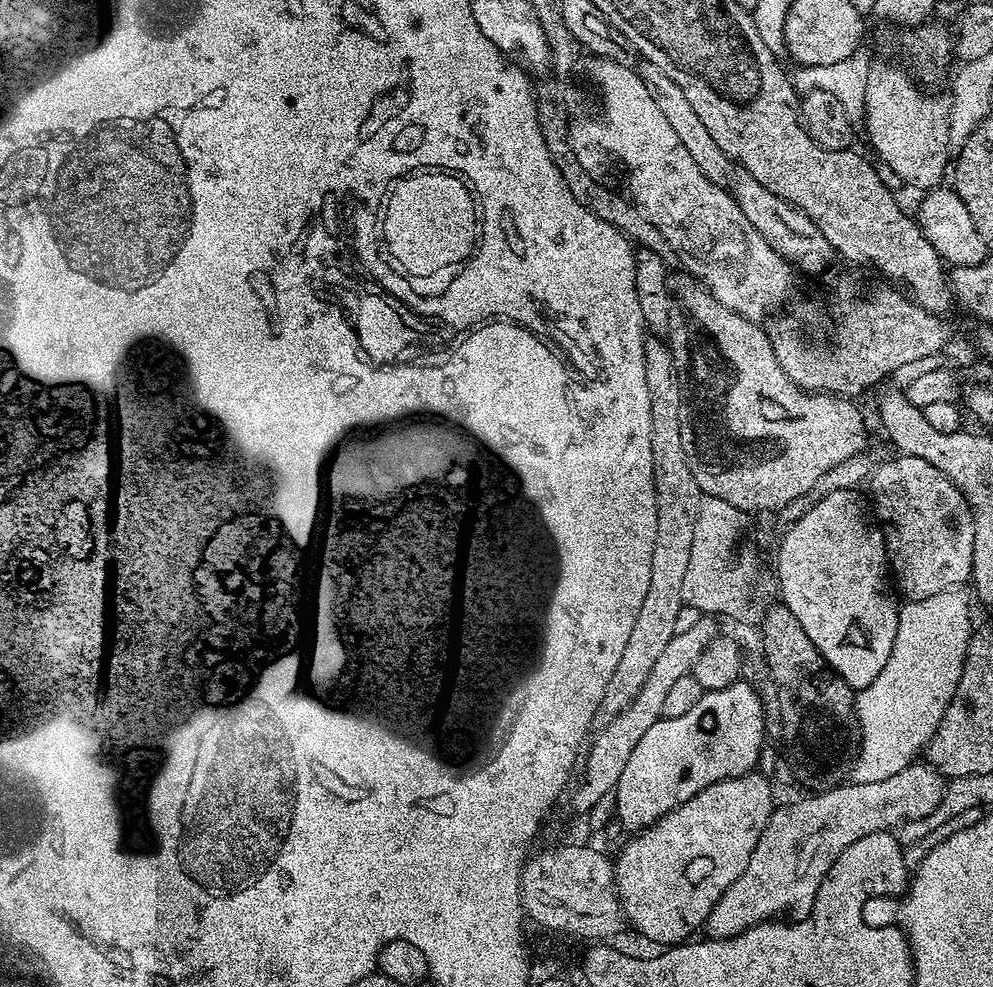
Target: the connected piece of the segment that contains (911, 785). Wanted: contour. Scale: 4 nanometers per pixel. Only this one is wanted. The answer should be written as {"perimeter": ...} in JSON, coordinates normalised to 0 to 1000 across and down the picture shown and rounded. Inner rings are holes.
{"perimeter":[[[919,772],[897,788],[888,788],[888,792],[846,792],[840,798],[812,804],[816,806],[799,815],[784,816],[771,833],[751,881],[739,890],[713,927],[712,947],[719,952],[734,952],[752,940],[784,929],[793,920],[817,921],[828,890],[856,853],[864,853],[872,845],[901,840],[901,835],[931,830],[949,813],[952,797],[952,787],[938,774]]]}

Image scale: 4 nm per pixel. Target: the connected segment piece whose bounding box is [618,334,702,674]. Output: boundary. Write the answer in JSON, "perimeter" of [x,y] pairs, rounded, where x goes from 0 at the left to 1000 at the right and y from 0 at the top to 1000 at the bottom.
{"perimeter":[[[657,338],[649,345],[649,362],[651,363],[651,391],[655,395],[655,460],[659,468],[659,501],[661,502],[661,540],[657,550],[657,568],[655,569],[655,594],[651,597],[651,606],[647,606],[647,618],[642,618],[642,626],[638,630],[638,638],[634,638],[634,650],[630,650],[630,659],[626,659],[626,667],[622,667],[622,682],[631,679],[653,679],[656,670],[667,663],[667,658],[683,638],[681,627],[685,624],[685,616],[689,612],[687,606],[687,590],[691,584],[691,573],[695,567],[695,553],[699,547],[699,529],[703,525],[703,509],[707,502],[703,488],[699,488],[699,480],[695,480],[695,468],[691,468],[691,456],[687,456],[687,432],[685,431],[685,392],[683,379],[679,371],[677,354],[664,339]]]}

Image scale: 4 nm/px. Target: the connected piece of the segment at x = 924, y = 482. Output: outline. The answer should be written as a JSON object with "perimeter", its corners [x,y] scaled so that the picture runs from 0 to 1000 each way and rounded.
{"perimeter":[[[909,460],[899,463],[879,473],[876,487],[881,526],[890,530],[894,574],[905,603],[910,603],[911,609],[927,608],[974,593],[979,587],[983,536],[979,514],[965,492],[949,476],[937,472],[937,468]]]}

